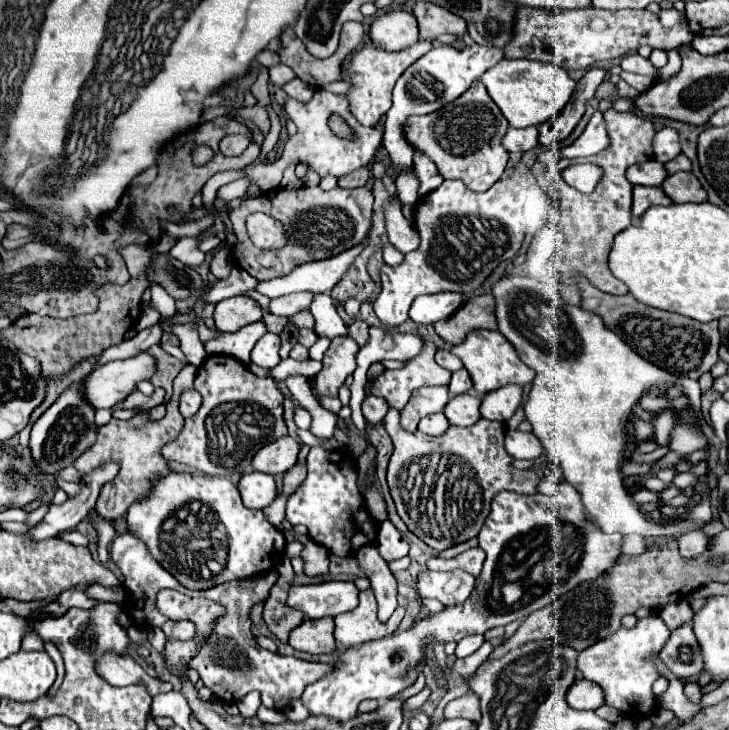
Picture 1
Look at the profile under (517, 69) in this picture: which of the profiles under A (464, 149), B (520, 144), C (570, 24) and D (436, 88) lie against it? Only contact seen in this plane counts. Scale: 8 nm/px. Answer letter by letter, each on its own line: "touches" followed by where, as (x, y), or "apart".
A: touches (495, 103)
B: touches (524, 128)
C: touches (537, 60)
D: touches (490, 67)

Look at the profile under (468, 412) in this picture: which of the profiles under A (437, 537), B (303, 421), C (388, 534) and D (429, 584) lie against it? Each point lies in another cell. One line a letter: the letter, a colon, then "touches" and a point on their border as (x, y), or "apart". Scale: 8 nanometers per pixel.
A: touches (464, 426)
B: apart
C: apart
D: apart

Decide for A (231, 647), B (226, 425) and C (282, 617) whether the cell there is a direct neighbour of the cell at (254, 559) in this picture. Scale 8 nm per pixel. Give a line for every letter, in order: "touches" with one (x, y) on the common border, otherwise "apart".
A: touches (216, 584)
B: touches (216, 475)
C: touches (279, 561)

